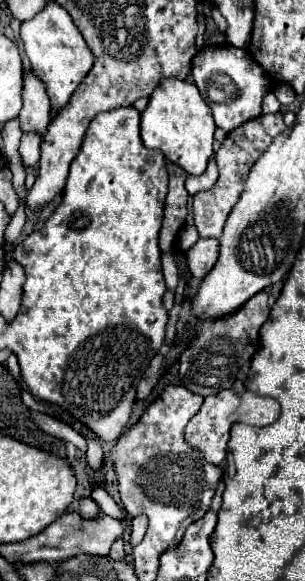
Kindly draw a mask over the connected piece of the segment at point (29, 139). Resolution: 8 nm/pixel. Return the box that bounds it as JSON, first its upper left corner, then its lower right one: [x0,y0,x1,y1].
[18,133,40,167]

